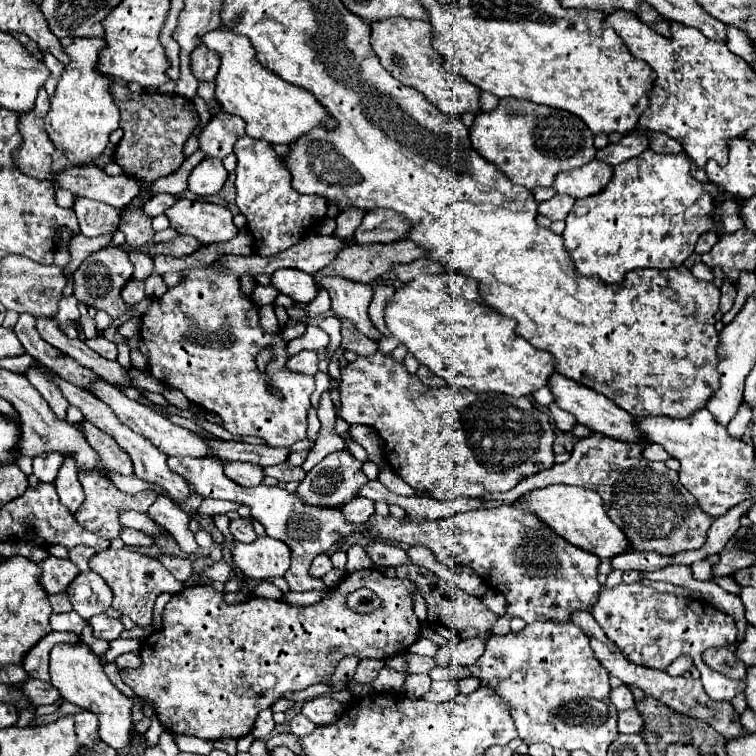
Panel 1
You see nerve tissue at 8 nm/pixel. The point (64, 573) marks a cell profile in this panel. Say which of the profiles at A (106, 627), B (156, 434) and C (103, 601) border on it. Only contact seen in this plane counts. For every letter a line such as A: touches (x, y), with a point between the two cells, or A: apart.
A: apart
B: apart
C: touches (71, 582)

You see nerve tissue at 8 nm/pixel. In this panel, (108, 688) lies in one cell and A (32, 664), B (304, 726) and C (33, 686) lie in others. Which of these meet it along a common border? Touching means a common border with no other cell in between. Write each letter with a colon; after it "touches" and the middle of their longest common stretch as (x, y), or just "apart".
A: touches (52, 649)
B: apart
C: touches (57, 689)

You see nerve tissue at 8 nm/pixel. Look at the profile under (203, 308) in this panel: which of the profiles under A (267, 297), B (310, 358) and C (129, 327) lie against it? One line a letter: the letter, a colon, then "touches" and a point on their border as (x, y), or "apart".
A: touches (254, 301)
B: touches (295, 372)
C: touches (140, 326)

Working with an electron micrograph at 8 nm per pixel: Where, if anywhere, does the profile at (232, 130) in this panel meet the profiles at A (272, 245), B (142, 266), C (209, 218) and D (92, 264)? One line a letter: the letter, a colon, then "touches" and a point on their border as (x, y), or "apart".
A: touches (236, 141)
B: apart
C: apart
D: apart

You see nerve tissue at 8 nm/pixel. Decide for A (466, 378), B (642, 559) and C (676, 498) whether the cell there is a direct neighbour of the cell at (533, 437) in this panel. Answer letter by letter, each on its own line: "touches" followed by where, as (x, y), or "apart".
A: touches (487, 392)
B: apart
C: touches (519, 482)

